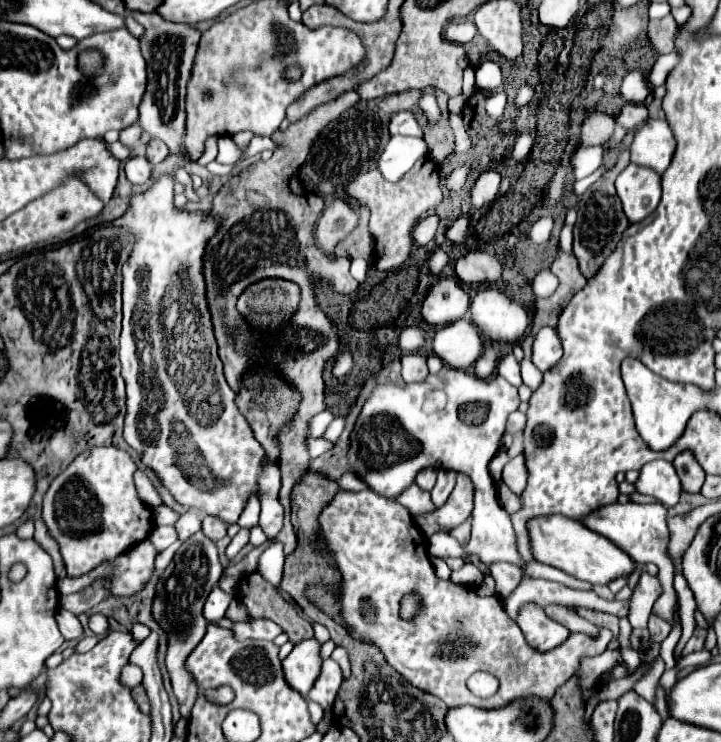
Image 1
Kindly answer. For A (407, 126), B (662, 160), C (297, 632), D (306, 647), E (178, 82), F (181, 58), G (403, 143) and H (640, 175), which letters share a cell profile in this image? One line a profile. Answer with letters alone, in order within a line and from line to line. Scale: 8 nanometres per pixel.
A
B
C
D
E F
G
H

